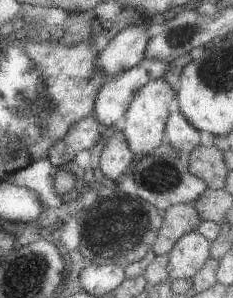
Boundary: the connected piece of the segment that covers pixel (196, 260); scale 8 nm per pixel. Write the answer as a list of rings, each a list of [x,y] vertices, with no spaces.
[[[195,230],[183,234],[166,254],[170,280],[190,279],[207,261],[210,243]]]

